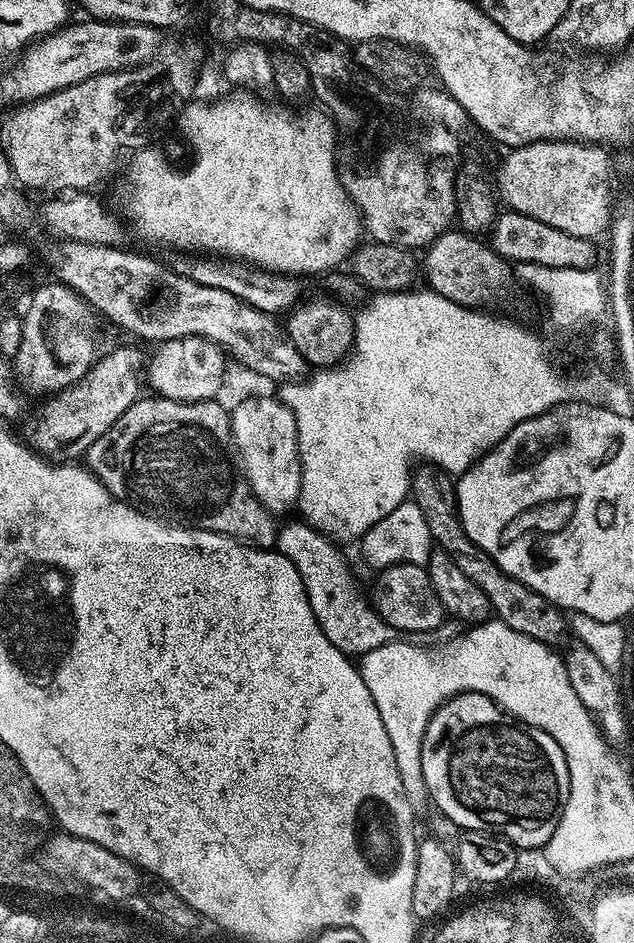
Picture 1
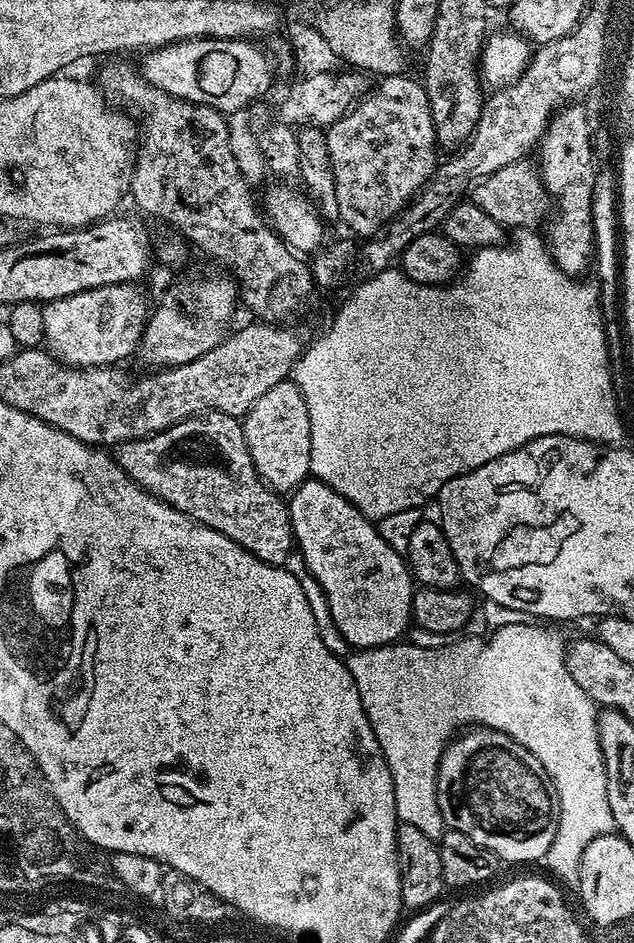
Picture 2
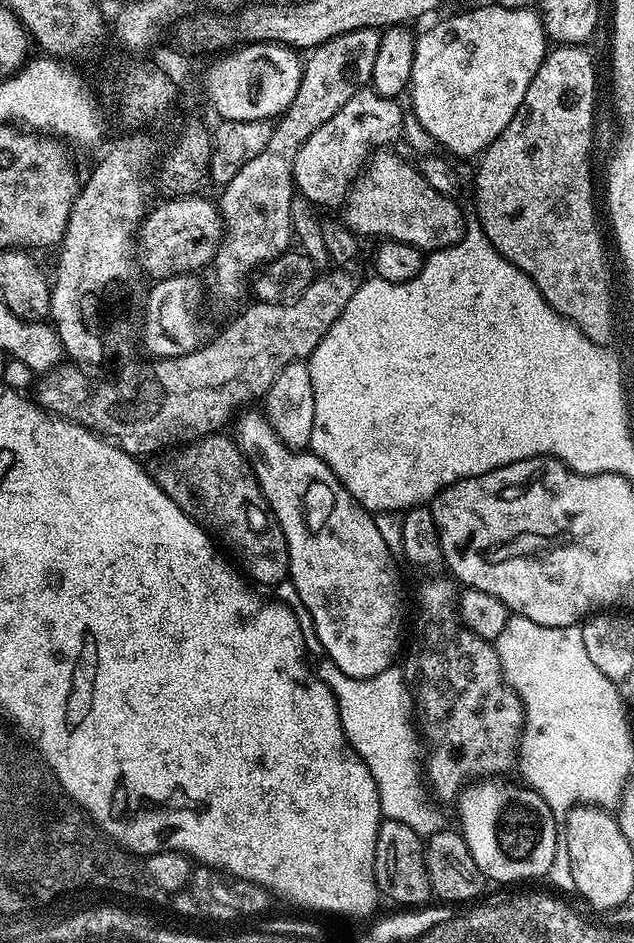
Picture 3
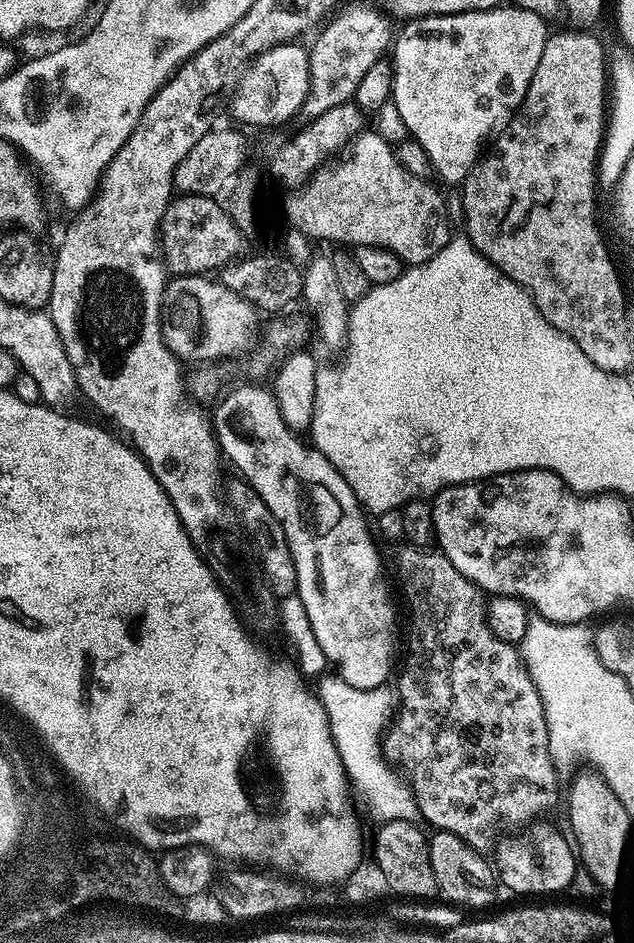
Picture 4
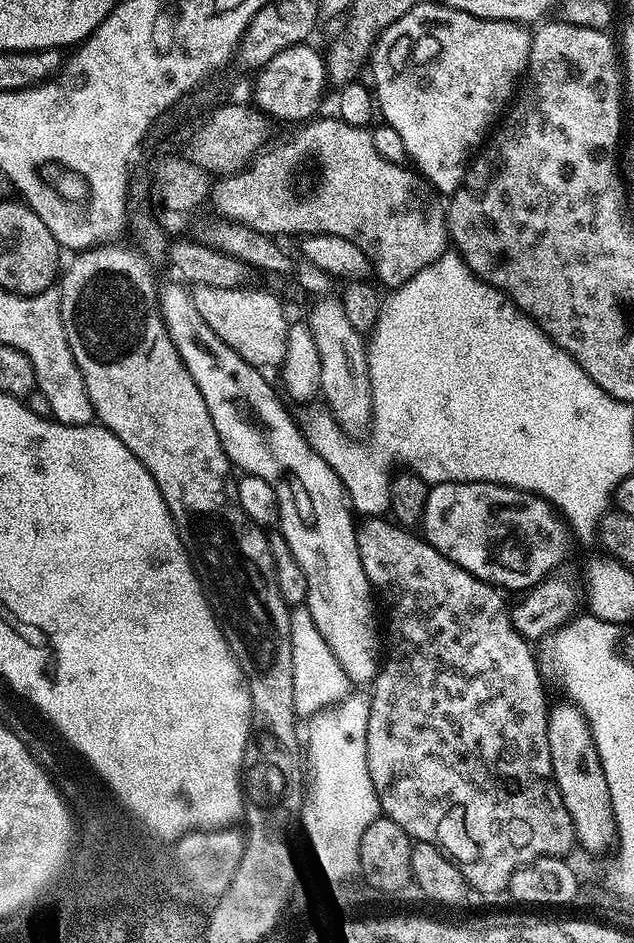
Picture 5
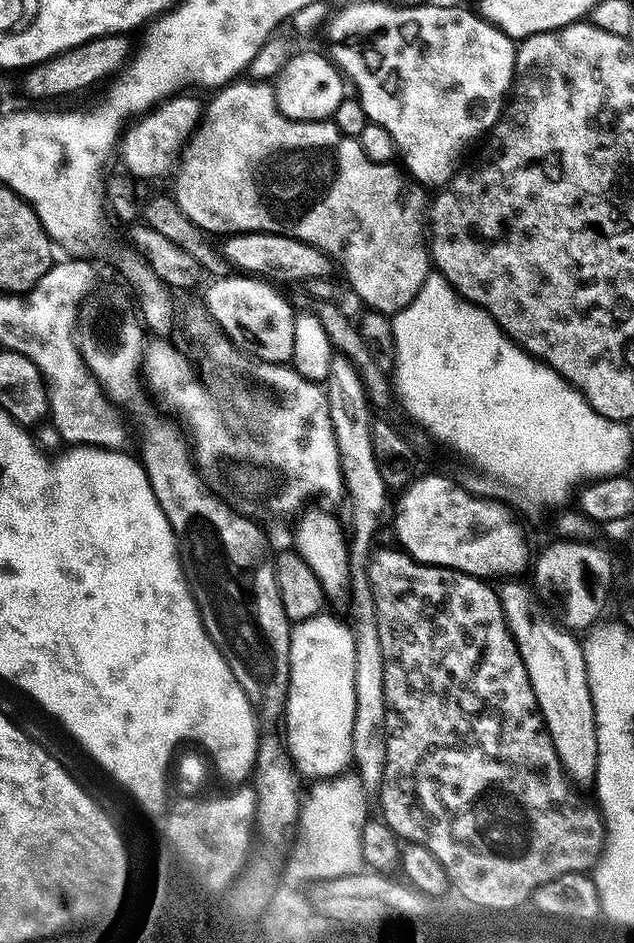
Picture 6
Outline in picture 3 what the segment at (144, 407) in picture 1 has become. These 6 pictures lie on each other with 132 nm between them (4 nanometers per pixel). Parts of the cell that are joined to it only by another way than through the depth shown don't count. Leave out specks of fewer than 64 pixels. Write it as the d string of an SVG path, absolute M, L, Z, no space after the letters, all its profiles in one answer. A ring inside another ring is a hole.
M224 435L202 436L185 443L183 446L176 446L165 451L161 455L165 456L156 465L151 465L150 475L157 486L185 514L207 529L225 549L227 549L226 547L229 548L227 551L233 557L236 555L244 563L245 569L243 568L243 571L257 585L272 584L272 586L279 586L283 580L289 579L290 576L288 570L288 543L282 534L282 526L276 521L275 514L270 510L270 506L260 489L260 483L257 482L256 475L252 473L252 466L249 464L248 459L245 458L244 453L237 446L235 439L231 435Z

